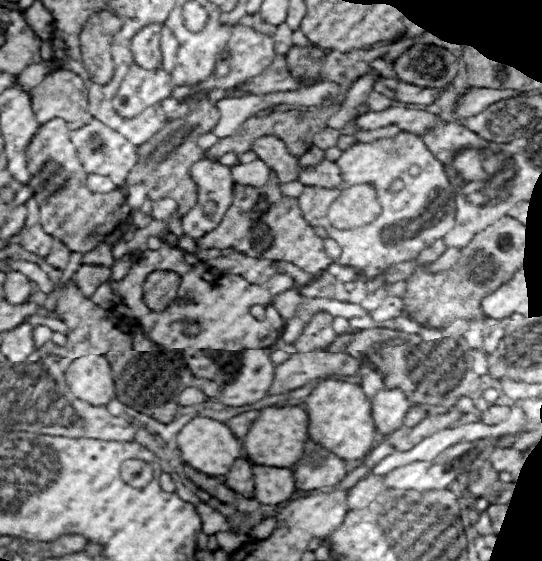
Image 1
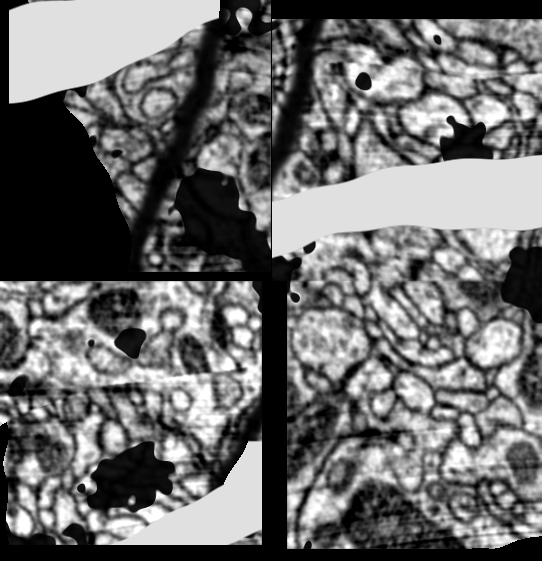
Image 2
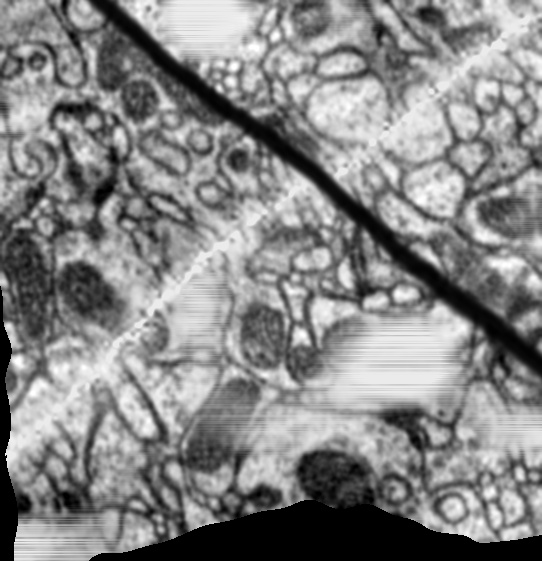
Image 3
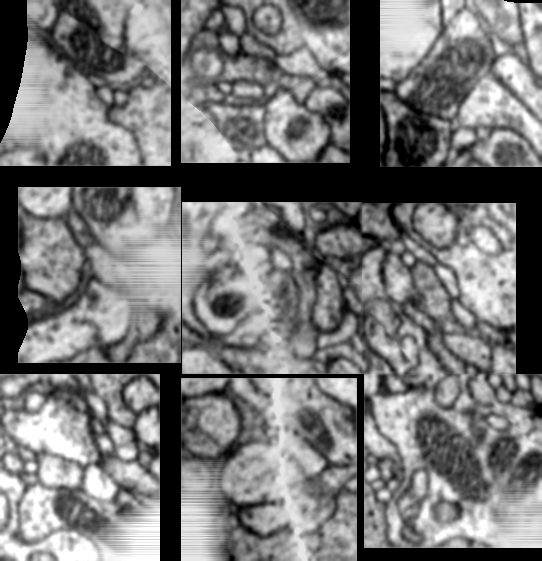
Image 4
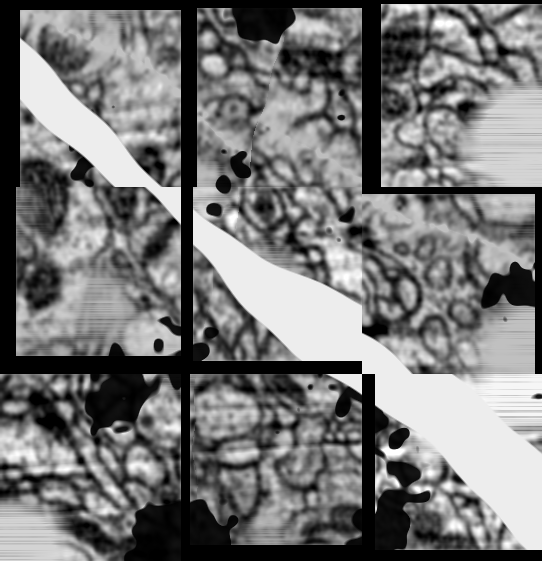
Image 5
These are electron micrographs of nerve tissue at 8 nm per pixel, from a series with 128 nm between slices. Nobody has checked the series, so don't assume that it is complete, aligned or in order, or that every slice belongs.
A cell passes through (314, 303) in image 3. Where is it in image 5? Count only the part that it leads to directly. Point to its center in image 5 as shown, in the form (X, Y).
(280, 106)

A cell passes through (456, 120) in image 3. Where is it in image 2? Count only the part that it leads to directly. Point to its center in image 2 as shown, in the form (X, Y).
(489, 111)

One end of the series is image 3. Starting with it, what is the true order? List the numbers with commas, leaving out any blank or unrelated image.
3, 4, 5, 2, 1

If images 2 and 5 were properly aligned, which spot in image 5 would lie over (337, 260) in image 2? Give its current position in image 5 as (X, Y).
(317, 240)

